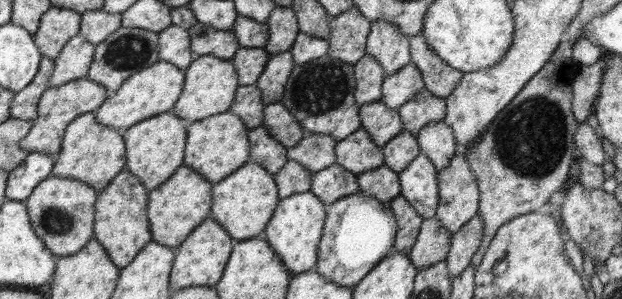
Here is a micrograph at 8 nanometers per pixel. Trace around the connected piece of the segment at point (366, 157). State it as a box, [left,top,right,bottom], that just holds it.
[335,127,384,175]

